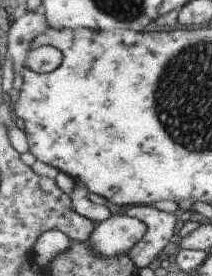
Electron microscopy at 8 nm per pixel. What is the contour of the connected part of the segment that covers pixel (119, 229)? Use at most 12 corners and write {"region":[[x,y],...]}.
{"region":[[116,215],[96,225],[96,255],[127,255],[147,231],[137,217]]}

